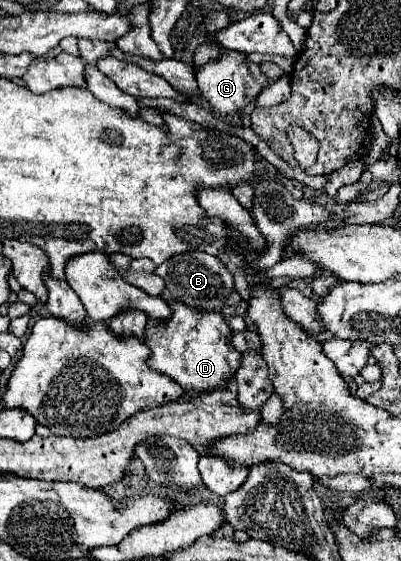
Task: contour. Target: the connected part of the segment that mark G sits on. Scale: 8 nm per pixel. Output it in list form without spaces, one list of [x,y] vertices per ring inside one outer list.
[[[220,46],[220,50],[222,50],[220,58],[210,60],[208,64],[196,68],[196,82],[198,82],[202,96],[222,116],[226,116],[226,114],[238,112],[246,104],[250,104],[268,86],[268,78],[258,70],[258,64],[248,60],[246,54],[238,54],[236,50],[226,50],[224,46]]]

